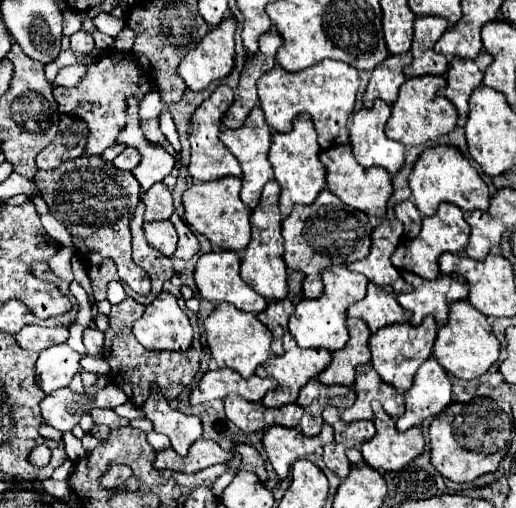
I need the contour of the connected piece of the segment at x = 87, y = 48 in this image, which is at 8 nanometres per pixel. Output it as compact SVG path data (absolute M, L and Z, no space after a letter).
M79 30L71 36L71 50L73 52L79 52L79 54L91 54L95 48L95 42L91 38L91 34Z

